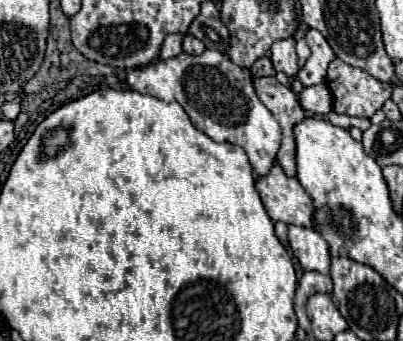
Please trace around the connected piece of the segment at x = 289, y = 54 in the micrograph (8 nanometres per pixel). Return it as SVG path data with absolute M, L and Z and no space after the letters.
M287 37L287 39L275 41L271 45L271 61L277 71L283 71L287 77L293 79L299 71L297 53L295 53L295 39Z

